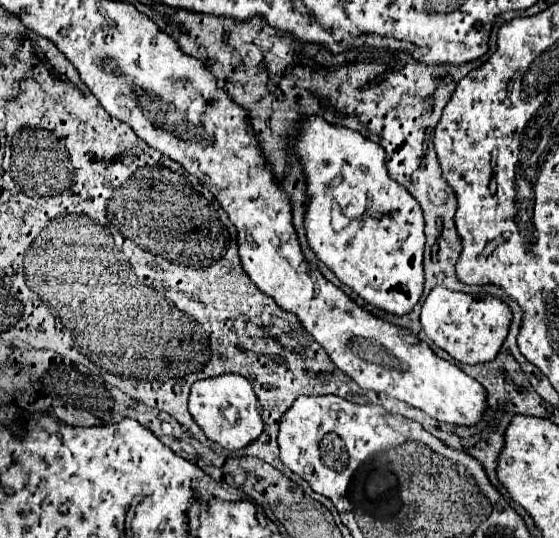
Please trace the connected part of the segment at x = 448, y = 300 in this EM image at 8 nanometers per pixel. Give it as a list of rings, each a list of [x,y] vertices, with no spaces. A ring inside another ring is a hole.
[[[434,288],[422,306],[422,328],[426,336],[454,360],[466,364],[490,362],[508,334],[510,320],[512,314],[508,306],[488,294],[472,296],[464,292],[450,292],[446,288]]]

